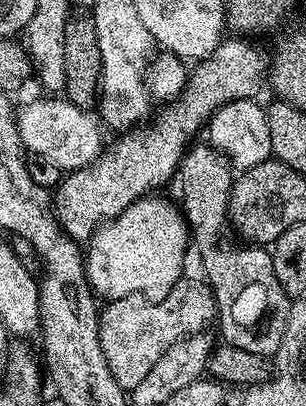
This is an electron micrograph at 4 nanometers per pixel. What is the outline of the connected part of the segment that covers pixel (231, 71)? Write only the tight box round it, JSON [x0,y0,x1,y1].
[51,38,270,241]

